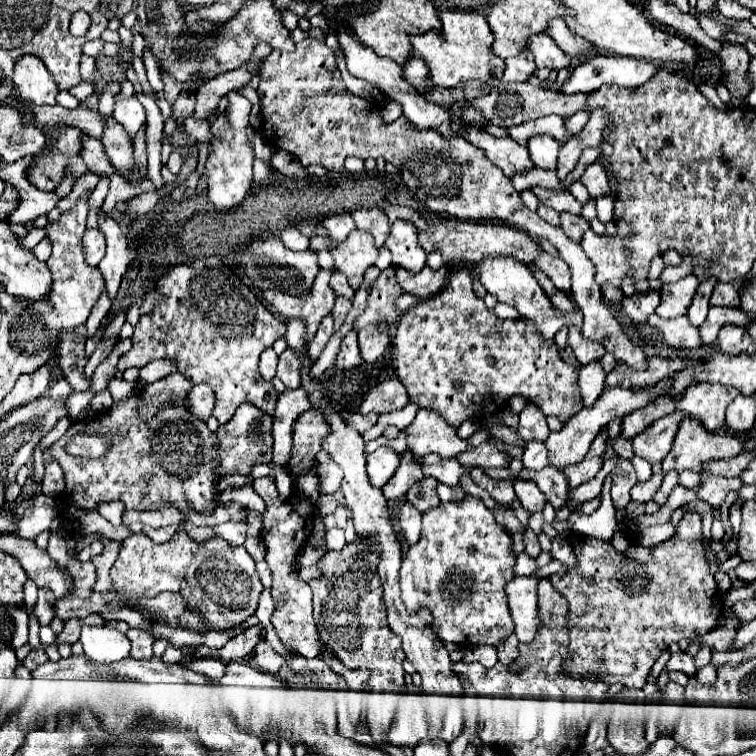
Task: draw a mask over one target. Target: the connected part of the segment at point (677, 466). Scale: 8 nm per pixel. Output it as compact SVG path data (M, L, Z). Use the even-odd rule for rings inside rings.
M685 418L675 434L671 452L663 458L663 470L683 472L687 468L701 472L703 460L723 460L741 453L743 444L737 436L709 432L695 418Z

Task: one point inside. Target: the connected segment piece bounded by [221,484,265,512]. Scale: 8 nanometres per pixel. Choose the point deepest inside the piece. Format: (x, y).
(247, 496)

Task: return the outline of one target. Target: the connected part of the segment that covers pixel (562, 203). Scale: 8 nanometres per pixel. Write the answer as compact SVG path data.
M531 188L535 196L545 204L555 208L557 212L571 212L571 214L581 214L583 204L565 188L565 190L545 190L545 188Z

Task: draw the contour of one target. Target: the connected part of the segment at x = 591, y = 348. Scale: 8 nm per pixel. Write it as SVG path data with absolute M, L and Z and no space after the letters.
M577 326L569 328L569 346L573 348L575 358L583 366L593 362L593 360L599 360L605 354L605 348L599 342L591 342L589 338L585 338Z

